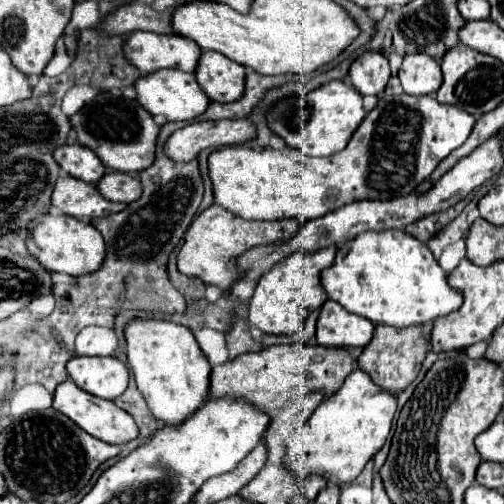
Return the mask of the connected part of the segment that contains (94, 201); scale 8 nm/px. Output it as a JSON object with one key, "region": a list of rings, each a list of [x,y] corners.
{"region":[[[64,176],[56,180],[52,192],[52,206],[74,218],[110,216],[126,208],[126,204],[122,202],[112,202],[100,196],[94,184],[86,184],[72,176]]]}

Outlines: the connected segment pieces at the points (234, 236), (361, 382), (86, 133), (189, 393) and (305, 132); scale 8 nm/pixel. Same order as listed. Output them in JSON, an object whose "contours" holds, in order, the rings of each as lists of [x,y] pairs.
{"contours":[[[[212,204],[206,208],[188,228],[184,236],[184,246],[178,254],[178,270],[186,276],[196,276],[202,282],[214,284],[222,288],[224,292],[230,290],[230,284],[238,276],[236,258],[252,246],[258,244],[270,244],[278,240],[286,240],[288,236],[294,236],[294,232],[300,228],[302,220],[286,218],[286,220],[242,220],[240,216],[234,216],[230,210]]],[[[354,368],[354,372],[346,376],[346,384],[342,384],[334,396],[320,402],[302,432],[296,436],[296,444],[286,446],[286,468],[290,468],[300,480],[308,478],[312,472],[318,472],[328,480],[338,478],[340,484],[354,480],[364,464],[384,446],[396,414],[396,404],[398,396],[394,396],[394,392],[378,388],[378,384],[370,380],[370,374]]],[[[98,92],[92,102],[70,116],[70,124],[78,132],[78,142],[90,148],[108,170],[136,174],[154,162],[154,148],[160,126],[136,100],[124,98],[116,92]]],[[[132,318],[130,324],[126,324],[124,338],[128,346],[128,366],[134,372],[138,390],[146,398],[148,408],[156,418],[162,418],[166,424],[180,424],[206,402],[212,366],[198,348],[190,328],[172,320]]],[[[332,80],[306,96],[290,94],[274,102],[264,116],[268,116],[270,130],[286,144],[308,156],[330,156],[346,146],[346,140],[350,140],[358,124],[364,120],[366,110],[362,104],[362,94],[356,92],[356,88],[344,84],[342,80]]]]}

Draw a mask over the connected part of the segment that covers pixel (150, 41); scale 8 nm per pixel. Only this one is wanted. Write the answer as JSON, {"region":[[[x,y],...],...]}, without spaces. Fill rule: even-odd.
{"region":[[[136,30],[124,42],[124,56],[142,72],[150,74],[160,68],[180,68],[194,72],[202,48],[180,34],[152,34]]]}

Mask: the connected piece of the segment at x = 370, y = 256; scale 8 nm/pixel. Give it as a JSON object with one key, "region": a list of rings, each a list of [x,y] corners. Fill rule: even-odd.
{"region":[[[382,230],[382,232],[362,232],[358,238],[346,244],[344,256],[338,256],[332,268],[320,272],[322,288],[330,300],[342,304],[348,312],[364,316],[374,324],[388,324],[394,328],[406,328],[416,324],[426,324],[438,316],[454,312],[462,304],[462,296],[452,290],[446,282],[446,272],[438,266],[436,258],[428,246],[404,230]]]}

